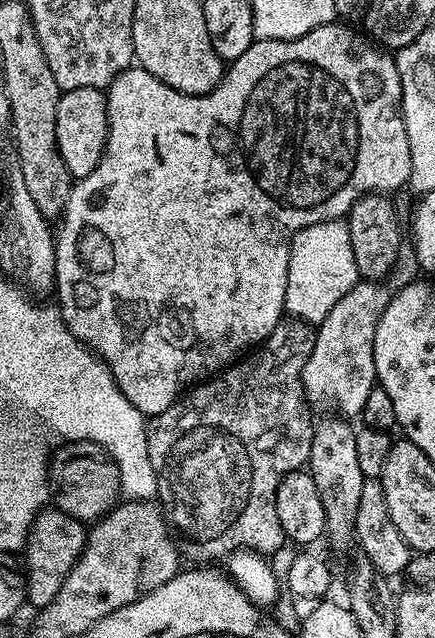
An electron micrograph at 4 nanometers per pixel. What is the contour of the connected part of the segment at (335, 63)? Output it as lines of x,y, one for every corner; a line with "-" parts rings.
333,21
328,24
322,24
311,32
304,33
303,36
296,37
294,40
276,40
276,39
258,39
240,57
236,57
225,68
225,74
222,80
208,93
203,95
189,95
188,93
178,92
170,88
162,80
158,80
150,72
146,72
142,66
131,65
126,70
121,71
106,92
106,116
108,117
108,129
106,130
106,147
102,151
100,161
92,173
88,173
83,179
77,180
71,186
70,196
66,202
66,208
63,209
60,218
56,223
56,234
54,237
54,248
56,249
56,306
62,313
62,320
68,325
68,329
81,343
85,343
98,358
108,365
120,393
132,401
136,409
144,417
153,417
164,413
191,385
213,376
215,373
223,370
227,365
233,364
243,353
249,352
266,340
276,329
276,325
282,322
284,312
286,311
286,290
288,289
288,261
290,260
290,246
294,240
294,235
298,231
308,229
308,225
317,223
332,223
342,221
347,218
363,195
373,195
375,193
391,193
407,186
410,182
410,170
412,169
412,153
408,145
408,129
402,116
402,87
400,73
397,71
395,56
387,53
381,46
375,45
369,38
363,37
353,26
347,25
342,21

